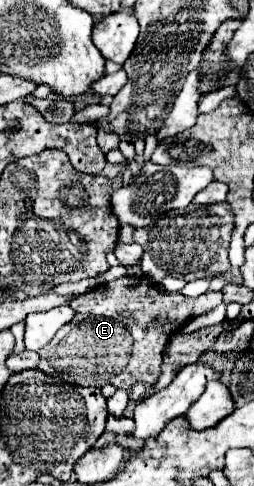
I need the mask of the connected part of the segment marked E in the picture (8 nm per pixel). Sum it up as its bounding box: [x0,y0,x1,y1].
[37,276,221,390]

